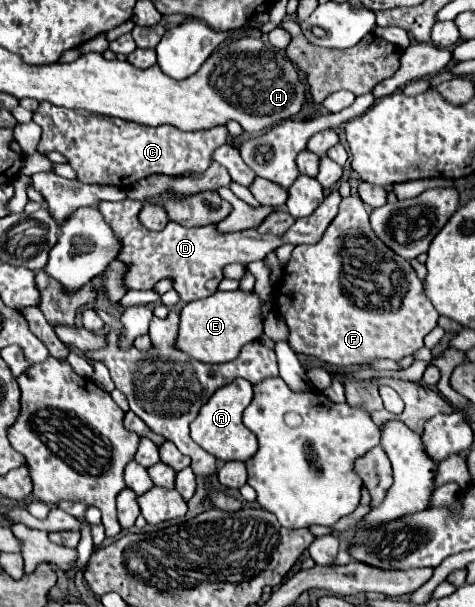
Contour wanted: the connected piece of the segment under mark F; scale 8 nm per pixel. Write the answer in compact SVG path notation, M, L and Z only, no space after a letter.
M348 196L340 202L338 216L330 222L324 238L316 244L300 244L292 250L284 266L282 280L274 286L272 298L276 312L290 328L290 348L300 354L316 356L336 368L358 366L368 358L400 360L422 348L424 336L438 326L440 314L422 296L422 282L408 260L388 250L370 230L368 212L360 196Z

